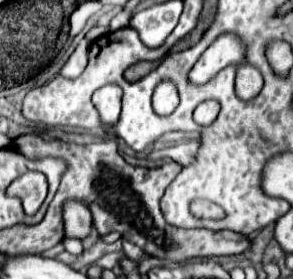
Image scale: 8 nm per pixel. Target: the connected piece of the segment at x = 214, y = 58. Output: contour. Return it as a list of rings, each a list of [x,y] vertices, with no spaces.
[[[221,34],[197,60],[197,64],[189,72],[191,84],[205,84],[215,76],[215,70],[221,70],[225,66],[237,66],[237,78],[239,68],[247,68],[245,62],[245,46],[237,34]]]

